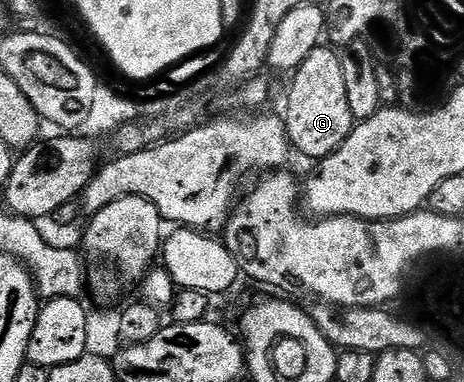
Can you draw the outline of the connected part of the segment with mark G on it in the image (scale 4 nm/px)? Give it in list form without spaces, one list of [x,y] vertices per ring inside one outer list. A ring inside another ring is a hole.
[[[319,45],[293,72],[290,96],[286,99],[286,135],[291,148],[313,161],[327,159],[352,134],[356,120],[348,106],[348,89],[344,89],[344,73],[340,73],[339,52],[330,45]]]

